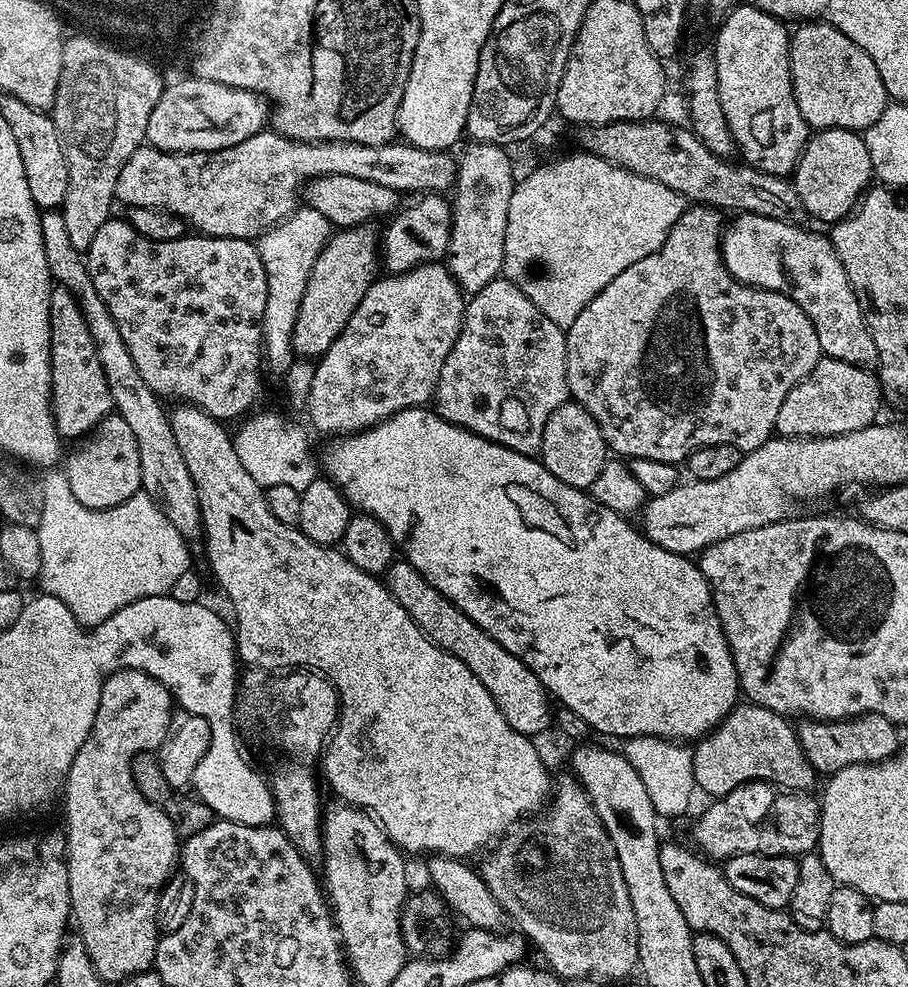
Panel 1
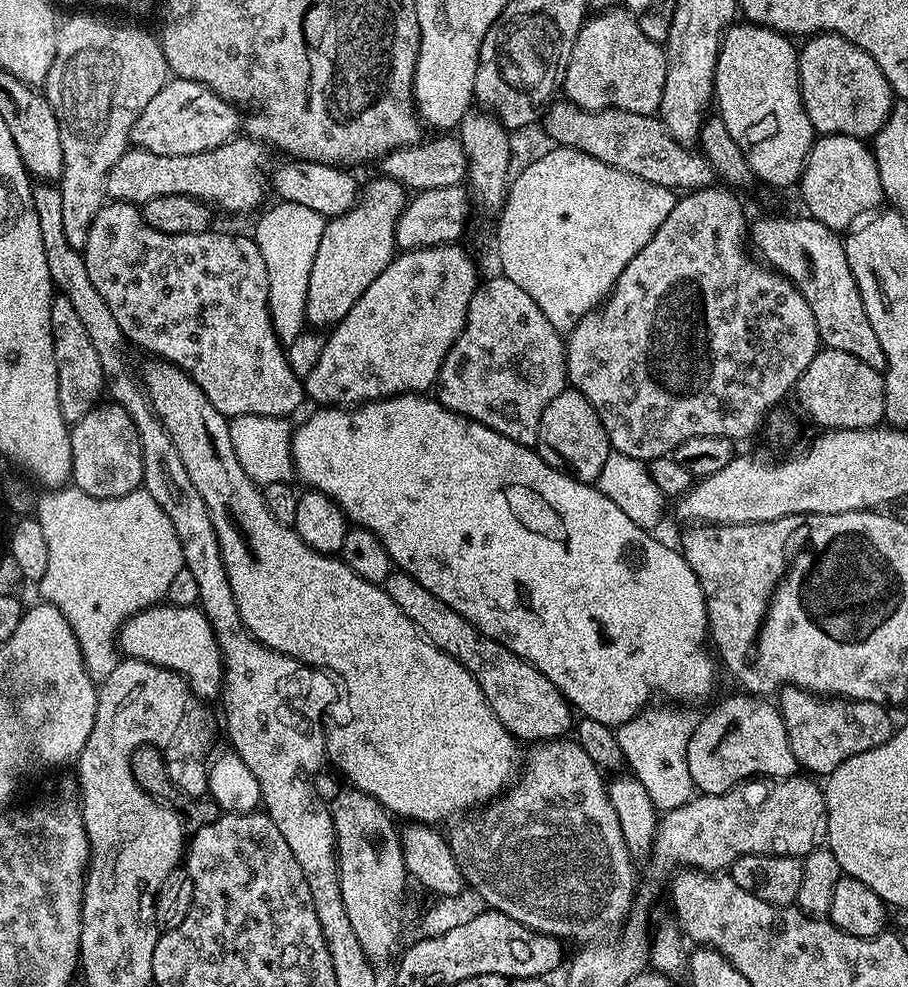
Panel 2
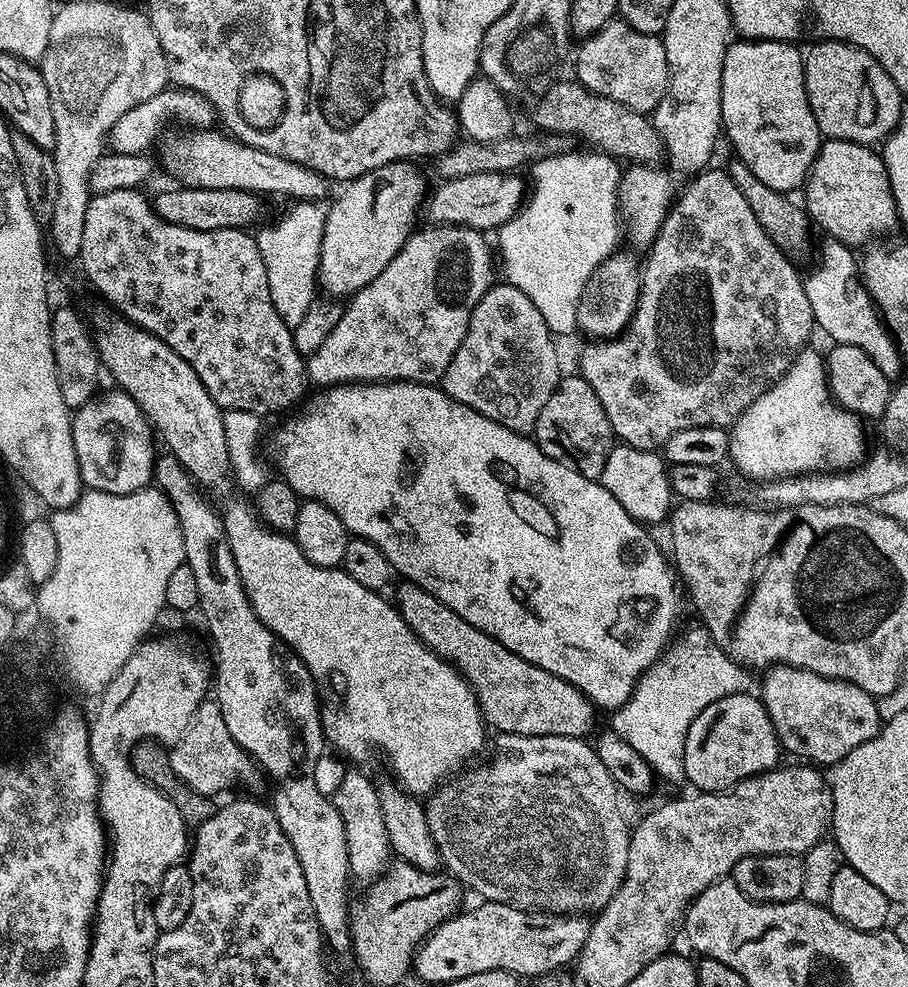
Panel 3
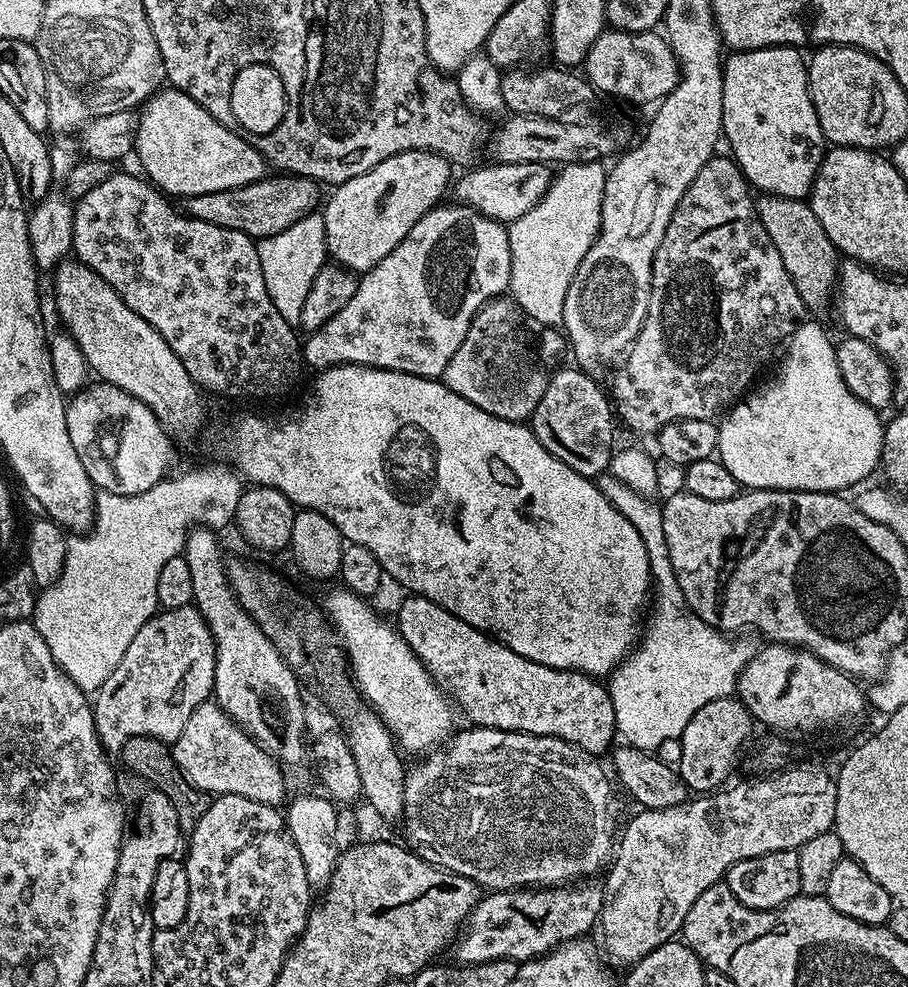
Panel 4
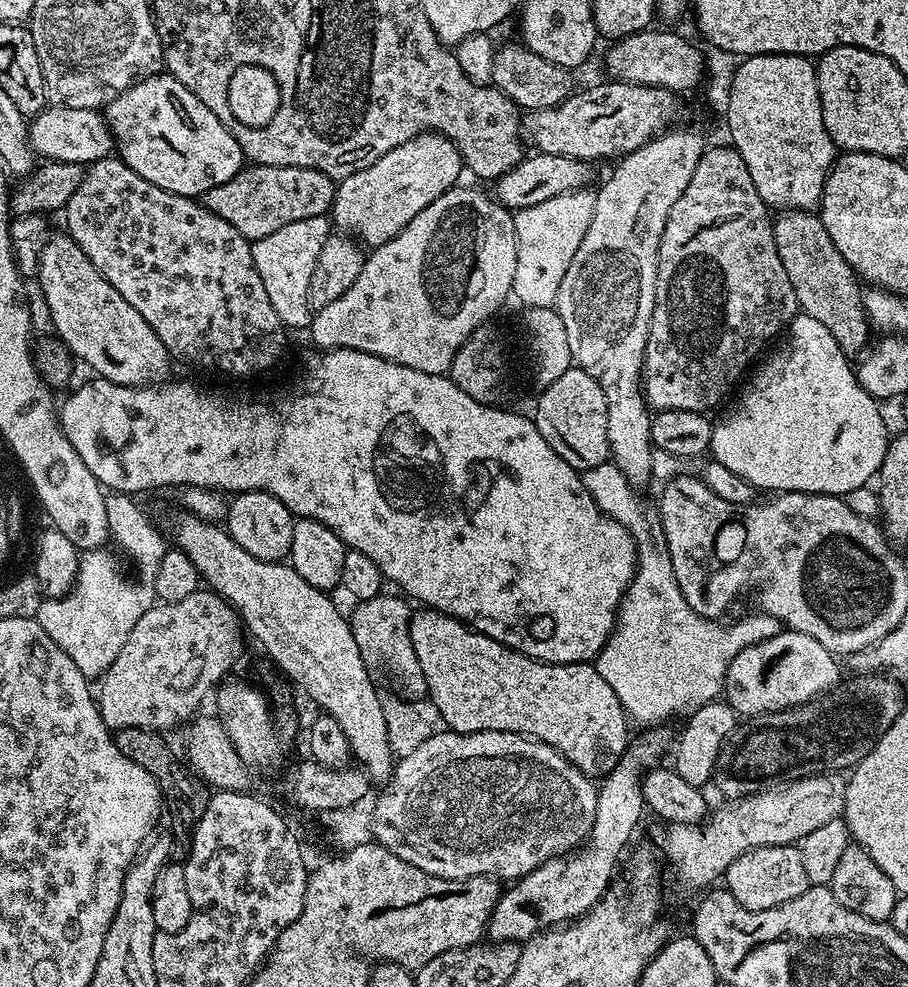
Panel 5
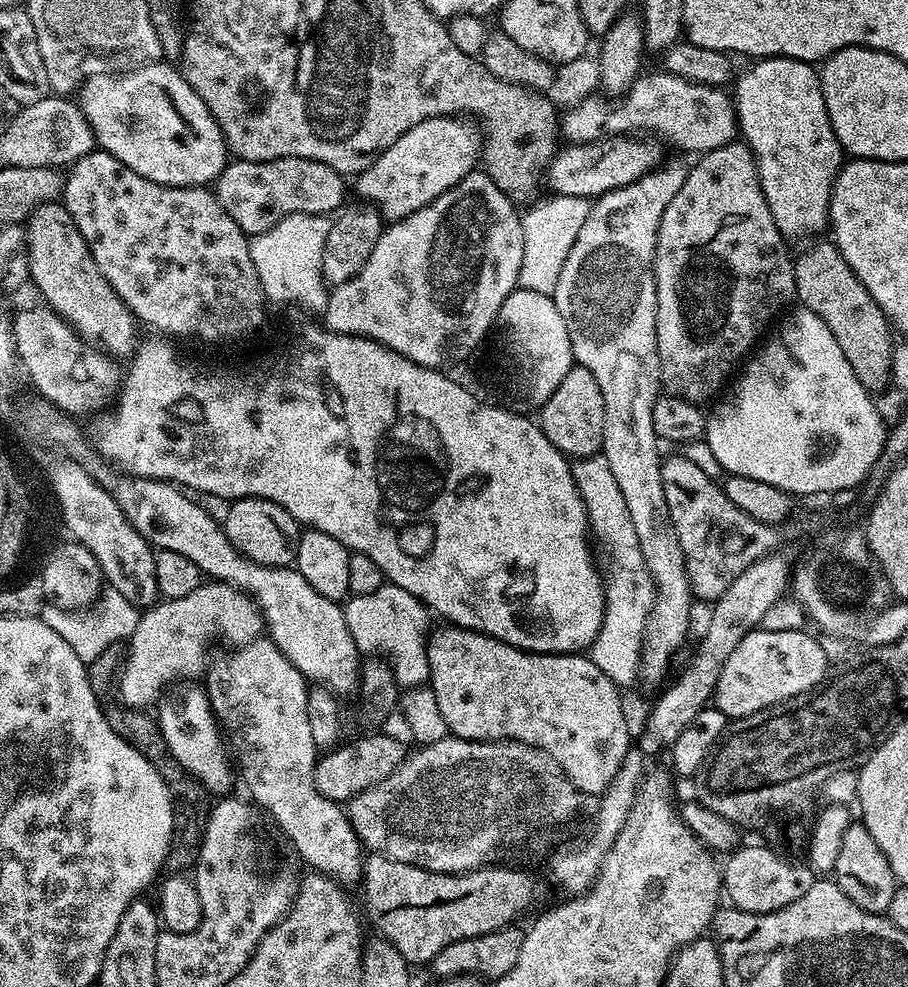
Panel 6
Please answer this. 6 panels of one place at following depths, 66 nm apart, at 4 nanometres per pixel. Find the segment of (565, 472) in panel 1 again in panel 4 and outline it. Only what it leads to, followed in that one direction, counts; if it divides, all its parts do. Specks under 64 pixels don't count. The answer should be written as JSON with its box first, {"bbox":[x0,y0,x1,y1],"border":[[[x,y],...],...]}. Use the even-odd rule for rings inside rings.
{"bbox":[530,367,614,478],"border":[[[579,367],[552,372],[548,378],[546,394],[530,418],[530,427],[538,442],[554,454],[570,470],[589,478],[599,478],[609,471],[614,446],[612,446],[612,420],[614,404],[609,393],[595,384],[593,377]]]}

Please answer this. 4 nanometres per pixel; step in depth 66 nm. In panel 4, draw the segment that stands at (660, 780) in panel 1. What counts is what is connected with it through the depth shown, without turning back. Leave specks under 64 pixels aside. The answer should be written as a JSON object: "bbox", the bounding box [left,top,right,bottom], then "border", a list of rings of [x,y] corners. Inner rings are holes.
{"bbox":[598,474,758,753],"border":[[[611,474],[599,477],[598,483],[600,492],[606,494],[606,498],[626,517],[630,526],[634,526],[634,530],[642,534],[646,542],[646,552],[650,558],[654,603],[643,625],[638,647],[629,652],[628,659],[623,660],[619,668],[612,673],[607,690],[612,695],[619,739],[623,743],[634,745],[635,748],[641,748],[643,752],[655,753],[660,750],[656,748],[662,747],[663,744],[668,744],[671,740],[672,743],[679,741],[681,734],[686,730],[686,722],[690,722],[690,718],[694,718],[694,714],[698,714],[698,710],[702,710],[706,702],[720,700],[723,696],[732,696],[737,691],[742,670],[756,655],[758,644],[752,640],[740,640],[744,638],[733,639],[736,641],[731,644],[728,641],[731,639],[725,633],[702,622],[702,618],[698,618],[698,614],[694,614],[688,607],[686,598],[674,578],[674,566],[670,562],[670,550],[666,546],[666,534],[662,530],[660,508],[652,505],[651,499],[640,496],[630,486],[624,485]]]}

